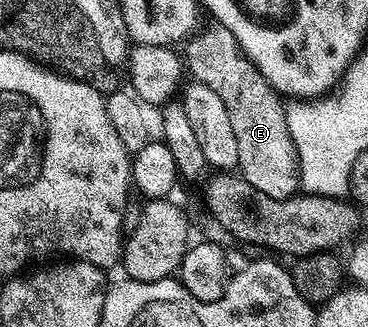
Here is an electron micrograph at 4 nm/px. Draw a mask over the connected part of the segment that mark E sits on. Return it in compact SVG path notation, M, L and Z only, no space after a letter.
M210 22L207 28L199 27L185 41L185 48L184 64L189 75L191 72L194 75L191 77L197 83L208 86L208 90L213 90L228 110L228 119L232 122L232 131L236 134L236 146L240 149L238 168L241 176L249 184L256 186L256 190L264 190L264 194L268 194L268 198L287 200L289 196L299 195L298 155L296 146L292 142L292 134L288 130L287 105L284 103L283 97L264 78L264 74L260 74L260 70L256 70L254 63L247 56L239 53L236 38L232 38L232 34L223 24Z

